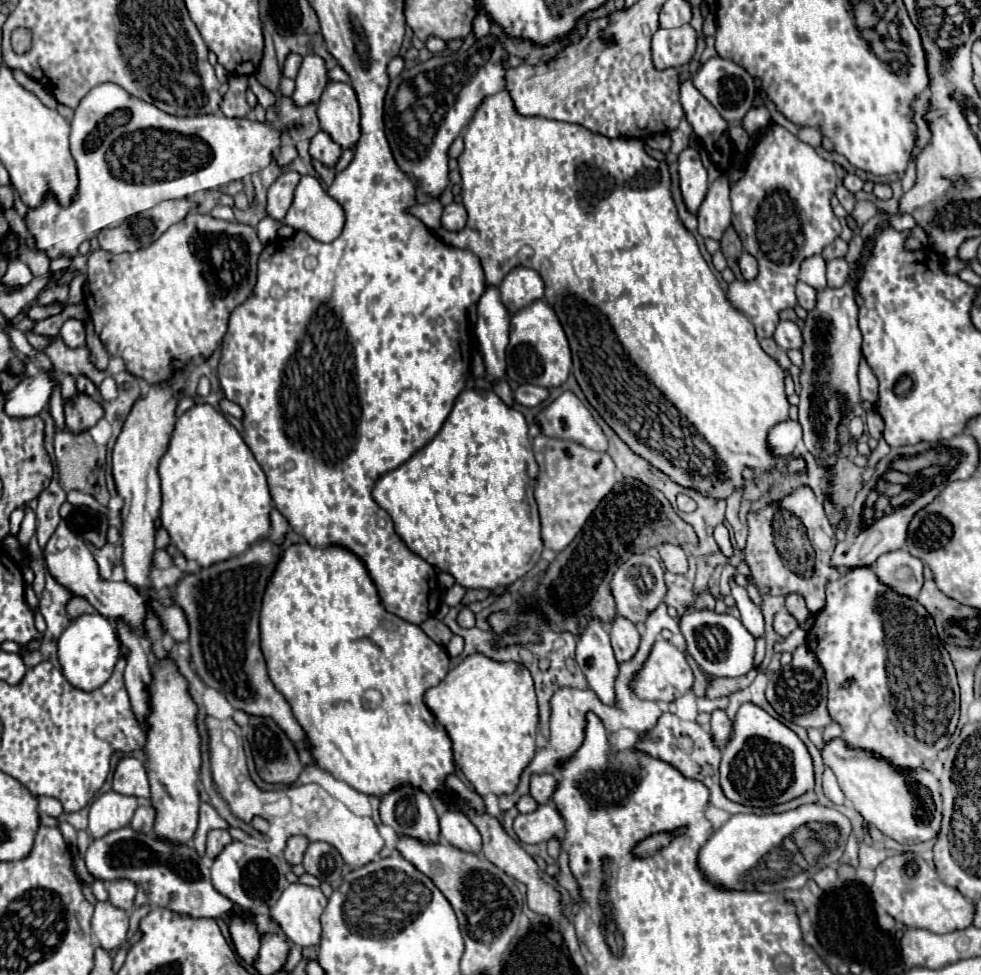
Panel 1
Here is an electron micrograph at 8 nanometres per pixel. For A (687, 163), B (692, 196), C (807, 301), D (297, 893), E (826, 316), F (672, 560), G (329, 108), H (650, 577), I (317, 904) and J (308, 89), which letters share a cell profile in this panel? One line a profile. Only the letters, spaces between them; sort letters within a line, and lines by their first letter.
A B
C
D I
E
F
G
H
J

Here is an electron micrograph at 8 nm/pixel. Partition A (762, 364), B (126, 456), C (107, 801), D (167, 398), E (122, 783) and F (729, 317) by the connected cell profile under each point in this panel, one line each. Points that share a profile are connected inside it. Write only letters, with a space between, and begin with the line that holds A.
A F
B D
C
E

